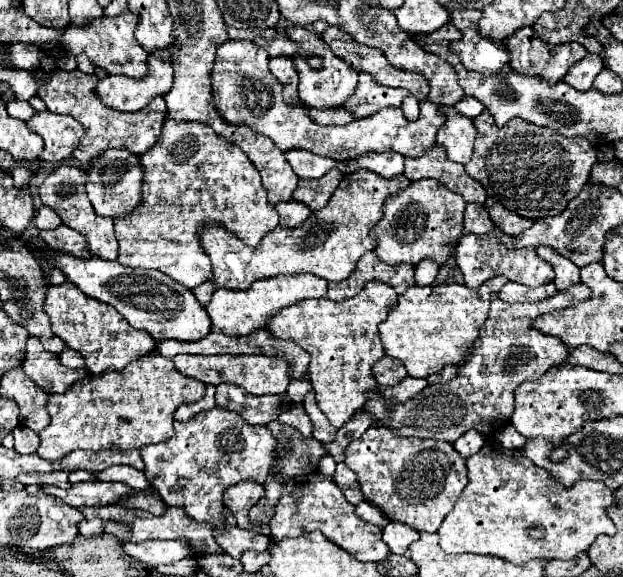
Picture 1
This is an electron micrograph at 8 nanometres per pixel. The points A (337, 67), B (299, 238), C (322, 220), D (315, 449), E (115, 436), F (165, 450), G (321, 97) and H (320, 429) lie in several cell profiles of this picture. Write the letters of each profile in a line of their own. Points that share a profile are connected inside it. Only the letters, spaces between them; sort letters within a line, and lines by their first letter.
A G
B C
D
E
F
H

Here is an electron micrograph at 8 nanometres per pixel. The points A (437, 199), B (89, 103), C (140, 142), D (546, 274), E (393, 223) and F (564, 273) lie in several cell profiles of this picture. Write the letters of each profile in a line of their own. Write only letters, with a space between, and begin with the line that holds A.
A E
B C
D
F

